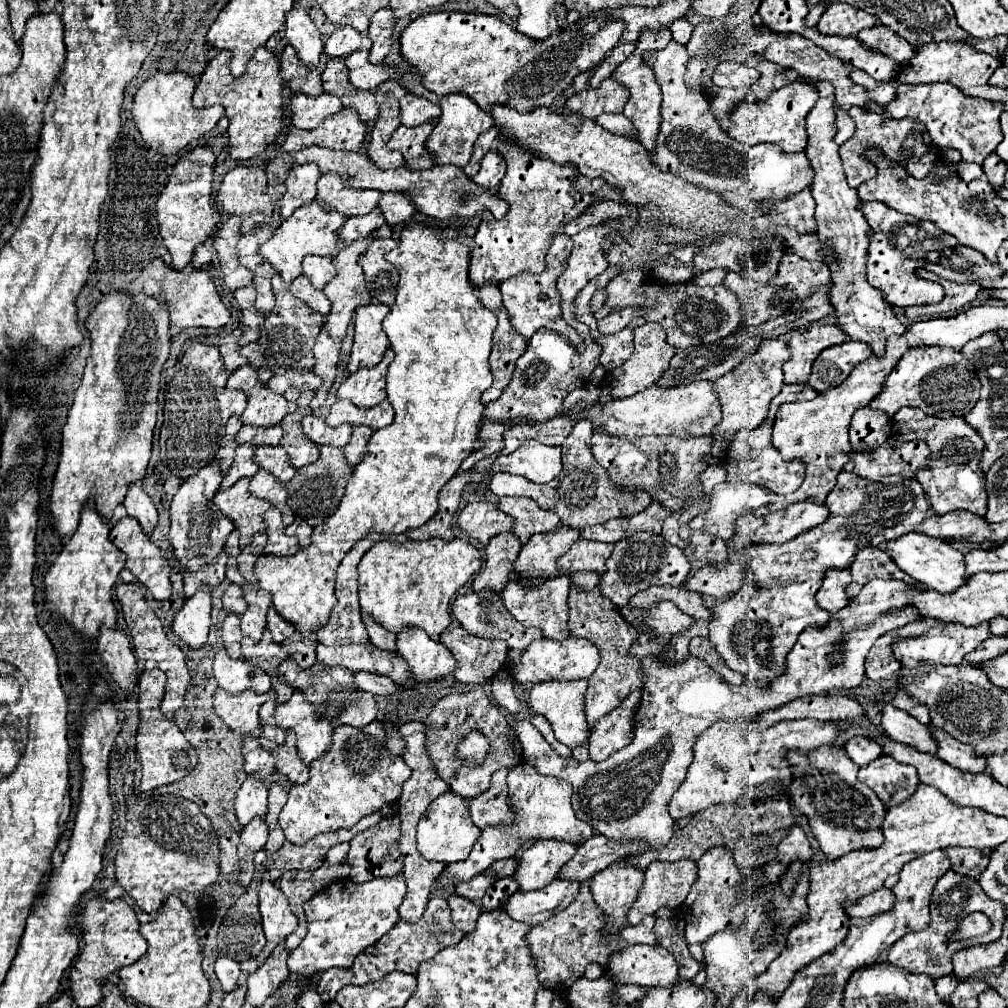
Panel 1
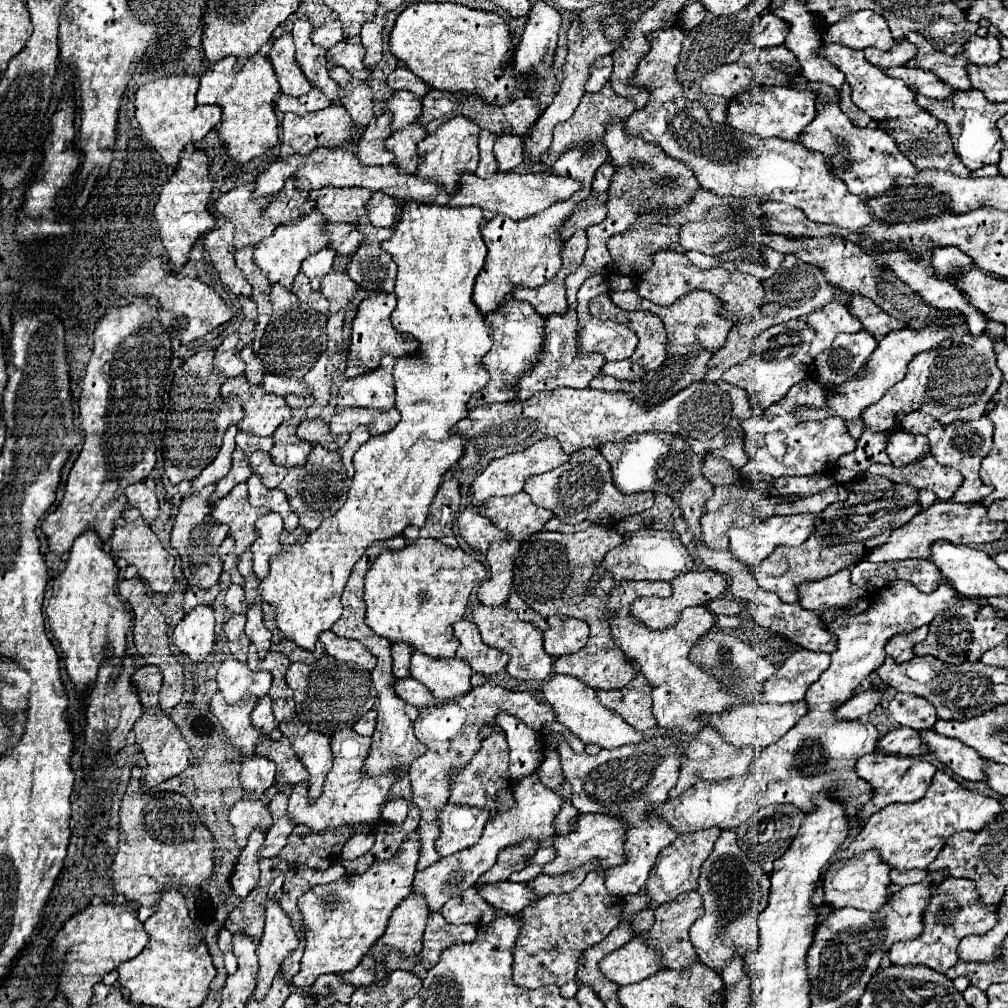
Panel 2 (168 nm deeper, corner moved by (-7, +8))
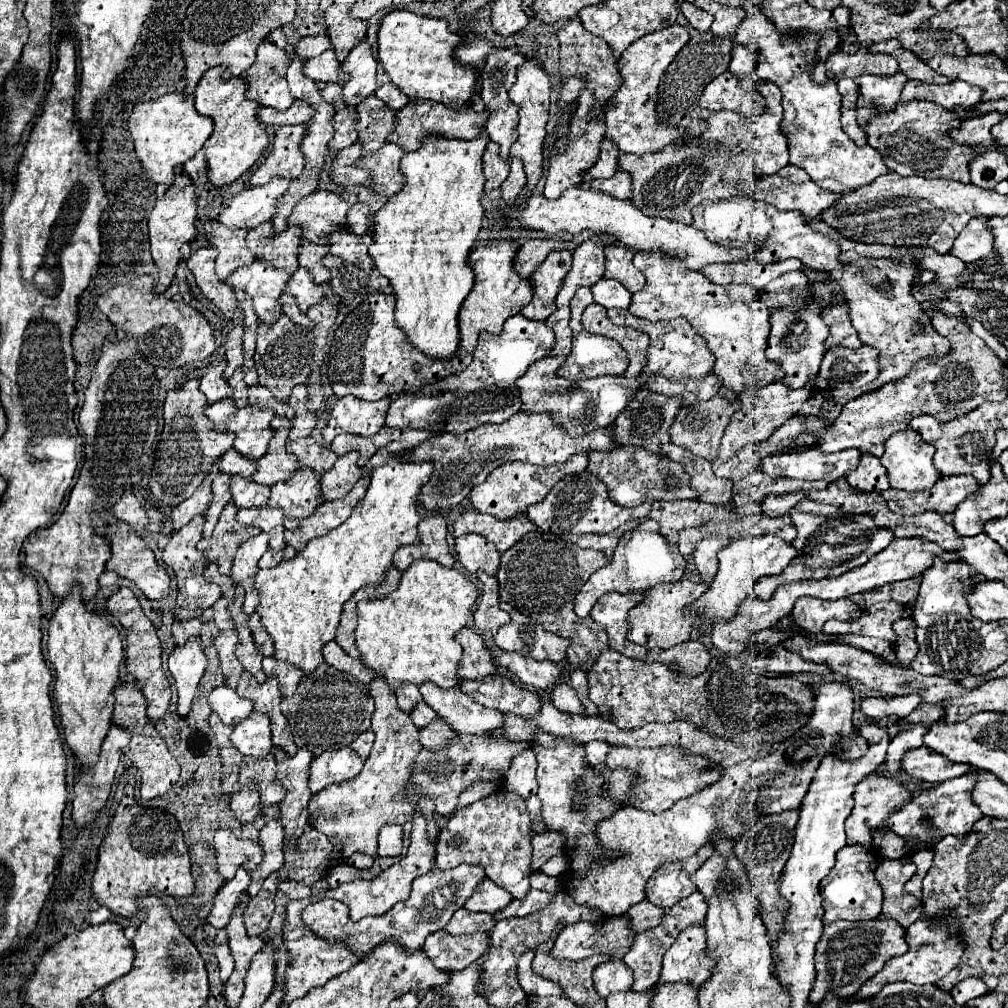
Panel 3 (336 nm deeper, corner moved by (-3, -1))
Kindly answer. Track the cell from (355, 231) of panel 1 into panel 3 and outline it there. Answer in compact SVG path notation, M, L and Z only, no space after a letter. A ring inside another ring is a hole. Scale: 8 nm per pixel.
M303 240L301 242L301 250L299 250L299 264L309 268L311 276L315 278L317 284L323 284L331 278L329 270L323 266L323 258L325 258L325 252L329 252L329 246L317 246L309 240Z

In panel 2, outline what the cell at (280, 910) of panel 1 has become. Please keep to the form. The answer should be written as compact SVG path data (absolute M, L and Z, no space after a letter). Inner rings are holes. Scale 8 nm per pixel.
M277 901L267 903L267 917L265 917L265 931L261 937L261 943L257 947L259 957L259 973L257 973L257 987L251 995L251 999L261 1001L271 983L273 977L279 973L283 961L297 949L297 935L291 927L291 919L285 915L285 911L279 907Z

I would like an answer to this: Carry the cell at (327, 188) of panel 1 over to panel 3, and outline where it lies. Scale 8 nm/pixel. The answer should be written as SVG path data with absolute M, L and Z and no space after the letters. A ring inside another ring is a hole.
M315 190L297 202L289 224L303 228L303 238L313 244L329 244L329 238L337 230L347 230L347 212L351 204L339 194L327 190Z

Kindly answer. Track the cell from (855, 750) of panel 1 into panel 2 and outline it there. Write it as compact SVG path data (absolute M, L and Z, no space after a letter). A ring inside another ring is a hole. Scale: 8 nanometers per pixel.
M909 727L893 729L883 739L879 739L877 747L883 749L885 753L895 753L895 755L903 755L903 757L919 757L919 755L929 753L929 747L925 745L925 741L921 743L919 731L909 729Z

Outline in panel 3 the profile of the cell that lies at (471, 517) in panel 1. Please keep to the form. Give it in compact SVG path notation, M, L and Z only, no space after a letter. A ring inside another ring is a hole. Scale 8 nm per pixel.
M463 534L455 540L455 550L459 554L459 562L469 570L485 570L489 574L495 574L499 568L501 552L495 548L493 542L489 542L485 536L477 534Z

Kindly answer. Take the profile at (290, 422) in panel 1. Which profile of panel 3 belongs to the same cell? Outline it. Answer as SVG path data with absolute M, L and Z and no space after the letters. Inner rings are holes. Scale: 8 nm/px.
M291 424L281 428L281 430L277 430L275 436L271 438L269 448L263 454L263 458L257 460L257 472L251 476L255 482L273 486L277 482L285 482L299 468L297 458L293 458L285 450L289 428L291 428Z

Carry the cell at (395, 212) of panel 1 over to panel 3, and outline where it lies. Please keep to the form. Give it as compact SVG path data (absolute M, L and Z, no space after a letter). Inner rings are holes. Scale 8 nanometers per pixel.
M357 202L351 206L349 210L349 230L357 236L361 234L367 234L371 230L371 224L373 224L373 214L369 210L369 204L363 204L363 202Z

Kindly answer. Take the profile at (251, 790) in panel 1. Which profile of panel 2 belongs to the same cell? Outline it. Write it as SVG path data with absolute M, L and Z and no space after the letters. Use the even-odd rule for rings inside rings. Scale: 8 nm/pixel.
M243 797L241 801L237 801L229 813L229 823L233 825L233 835L237 841L237 847L243 849L247 845L249 833L253 829L269 829L271 825L271 815L269 809L263 805L261 799L255 797Z

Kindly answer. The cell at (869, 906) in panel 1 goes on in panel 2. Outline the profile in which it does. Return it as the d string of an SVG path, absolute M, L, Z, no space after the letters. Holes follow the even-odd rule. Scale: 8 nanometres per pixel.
M859 853L857 857L849 857L845 861L833 861L829 869L825 871L825 881L823 881L823 891L825 891L825 903L835 909L843 907L857 907L865 911L877 911L881 905L889 901L887 897L887 887L891 883L889 879L891 867L877 857L877 853Z

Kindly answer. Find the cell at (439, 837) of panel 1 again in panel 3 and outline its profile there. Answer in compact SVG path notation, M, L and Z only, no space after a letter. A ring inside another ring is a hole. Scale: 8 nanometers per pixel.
M499 790L485 800L459 808L451 814L449 822L439 834L435 864L439 870L449 870L459 864L481 864L497 886L505 888L513 898L523 898L529 892L529 860L531 860L531 834L529 812L519 794Z

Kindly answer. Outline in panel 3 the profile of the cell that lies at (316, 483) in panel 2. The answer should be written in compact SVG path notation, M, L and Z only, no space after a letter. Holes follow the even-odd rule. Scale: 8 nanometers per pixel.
M299 468L287 482L277 482L267 502L267 506L281 508L285 518L297 520L311 516L321 504L321 476L309 468Z

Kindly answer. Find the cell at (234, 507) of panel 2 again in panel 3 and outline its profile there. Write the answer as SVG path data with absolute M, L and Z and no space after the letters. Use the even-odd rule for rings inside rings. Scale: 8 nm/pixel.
M231 500L223 508L211 538L201 538L201 542L197 546L201 550L205 550L207 552L207 560L209 562L217 562L221 574L227 574L227 576L231 574L233 556L235 556L237 548L241 546L241 542L245 542L245 538L251 538L251 536L261 532L259 528L239 524L235 516L237 516L237 506Z

